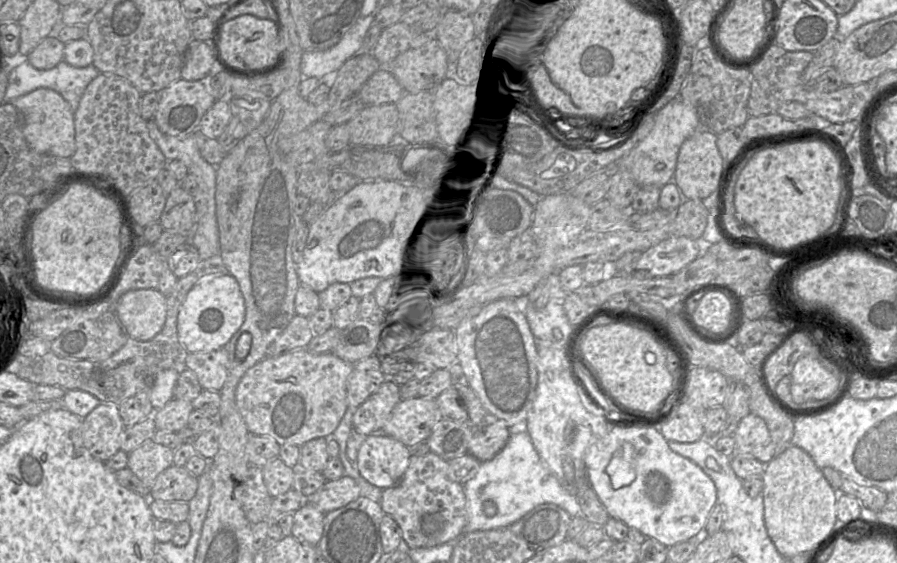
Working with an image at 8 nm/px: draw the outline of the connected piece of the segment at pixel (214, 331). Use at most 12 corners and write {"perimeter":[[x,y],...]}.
{"perimeter":[[228,274],[201,277],[179,307],[188,353],[222,349],[245,300]]}

